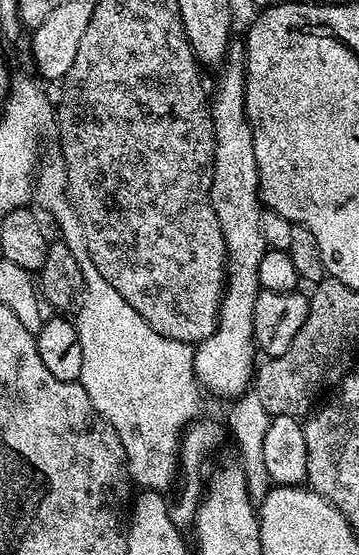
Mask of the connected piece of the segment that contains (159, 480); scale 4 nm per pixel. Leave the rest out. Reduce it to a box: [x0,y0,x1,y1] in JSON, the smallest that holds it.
[74,251,200,494]

